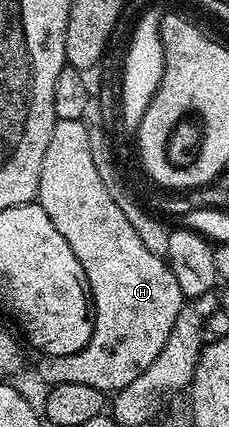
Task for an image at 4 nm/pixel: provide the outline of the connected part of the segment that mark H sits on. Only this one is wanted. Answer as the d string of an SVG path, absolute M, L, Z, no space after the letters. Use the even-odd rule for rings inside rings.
M55 120L52 139L48 139L48 151L44 151L44 163L40 167L36 201L44 207L48 219L52 220L56 231L64 236L68 247L72 247L73 254L84 267L94 310L94 331L89 343L72 355L43 356L38 365L38 377L46 387L60 383L85 383L87 387L96 387L104 394L113 395L152 367L156 355L160 355L160 347L164 347L164 343L168 343L168 335L172 335L172 323L176 323L176 315L180 315L184 298L180 283L176 283L176 275L172 275L165 257L152 255L152 251L140 243L136 227L124 219L124 211L120 211L112 195L108 195L108 187L104 187L100 179L99 162L94 161L93 144L90 125L85 120Z

